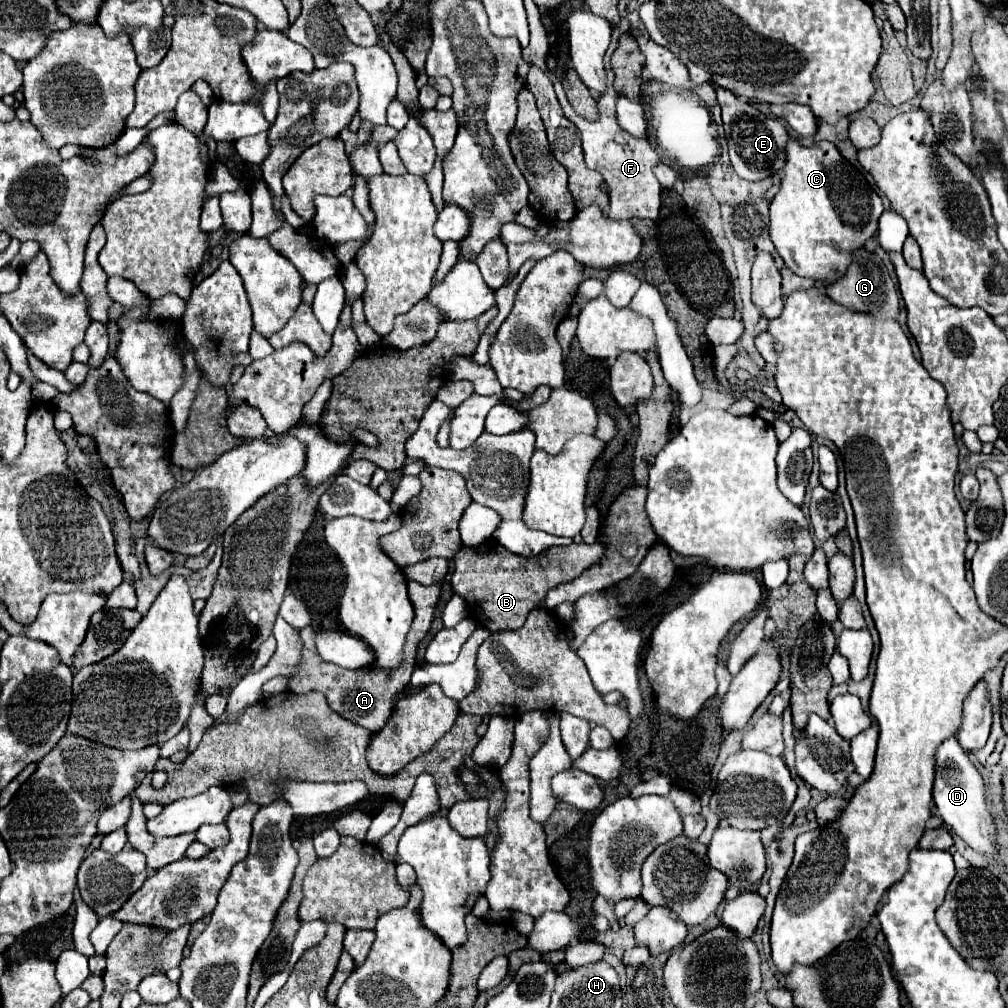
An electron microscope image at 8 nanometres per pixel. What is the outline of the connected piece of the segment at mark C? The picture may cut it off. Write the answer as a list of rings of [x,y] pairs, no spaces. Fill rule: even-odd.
[[[796,139],[786,143],[786,165],[782,169],[780,189],[770,203],[770,237],[784,263],[796,275],[812,277],[816,283],[834,281],[842,275],[846,271],[844,267],[852,261],[852,251],[876,235],[882,209],[882,199],[870,189],[864,175],[848,163],[830,141],[818,141],[810,147],[800,145]]]

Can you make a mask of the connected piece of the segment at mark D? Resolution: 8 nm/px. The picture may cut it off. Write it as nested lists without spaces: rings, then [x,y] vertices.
[[[948,737],[936,751],[936,779],[934,779],[934,805],[936,813],[978,853],[992,857],[998,849],[994,845],[992,817],[984,805],[984,781],[976,771],[968,753],[962,751],[956,737]]]

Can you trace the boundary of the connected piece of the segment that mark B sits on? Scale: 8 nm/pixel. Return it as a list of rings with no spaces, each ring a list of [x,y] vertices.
[[[494,539],[484,541],[480,547],[464,547],[454,557],[454,573],[452,573],[452,591],[464,597],[468,611],[472,617],[480,617],[474,621],[480,627],[496,633],[502,629],[518,629],[526,623],[526,617],[532,609],[538,609],[546,591],[568,583],[580,577],[586,569],[600,563],[606,547],[602,543],[572,543],[568,547],[550,547],[548,551],[536,557],[518,557]]]

